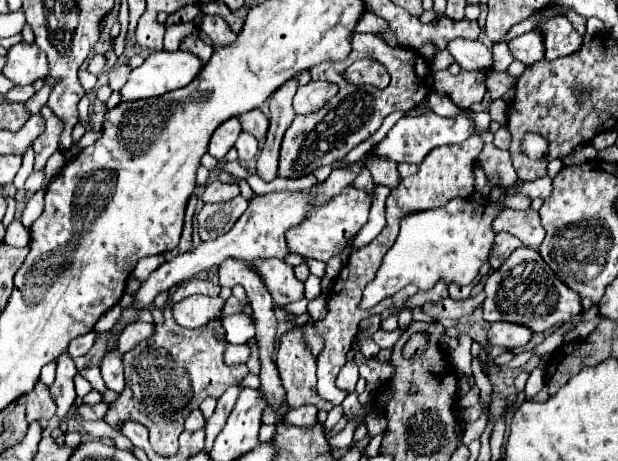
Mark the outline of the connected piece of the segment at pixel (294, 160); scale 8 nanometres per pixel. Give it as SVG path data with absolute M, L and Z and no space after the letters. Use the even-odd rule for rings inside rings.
M353 34L351 38L351 54L343 62L323 62L311 68L313 80L327 80L339 86L339 92L317 112L295 116L291 126L287 128L279 152L279 170L277 176L281 178L301 178L309 176L313 170L325 164L333 164L349 154L357 144L369 140L371 134L381 126L383 118L395 110L411 110L423 102L423 98L433 88L431 68L417 52L409 48L391 48L381 42L375 34ZM366 57L374 58L380 62L387 72L391 72L391 82L385 90L369 88L369 86L353 86L341 78L341 72L356 60ZM429 74L429 86L423 80Z

